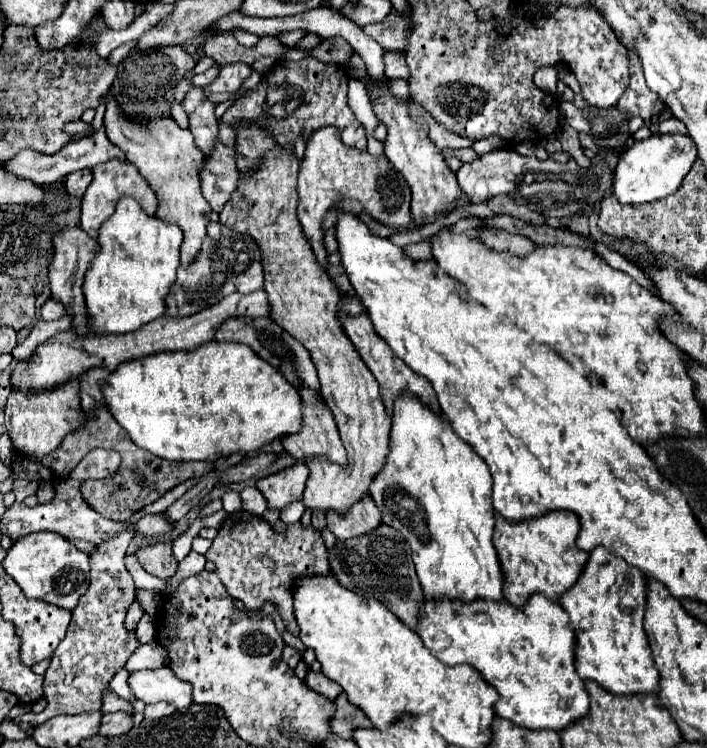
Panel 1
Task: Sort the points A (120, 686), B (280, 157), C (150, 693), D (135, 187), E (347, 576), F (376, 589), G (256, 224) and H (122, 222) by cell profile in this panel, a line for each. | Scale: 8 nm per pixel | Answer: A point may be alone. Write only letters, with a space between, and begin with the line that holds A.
A
B G
C
D
E F
H

